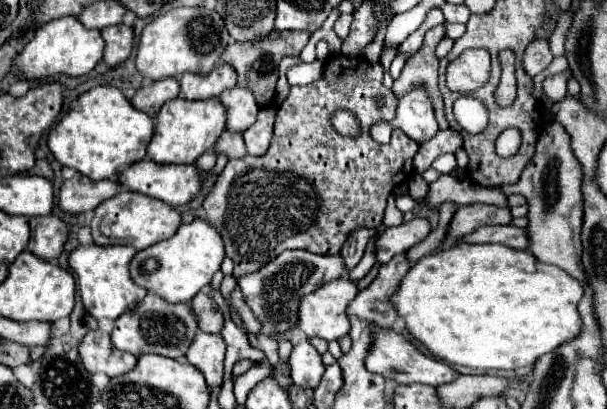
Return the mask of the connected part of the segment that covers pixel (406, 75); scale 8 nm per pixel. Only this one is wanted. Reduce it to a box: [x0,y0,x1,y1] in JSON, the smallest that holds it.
[394,25,448,129]

